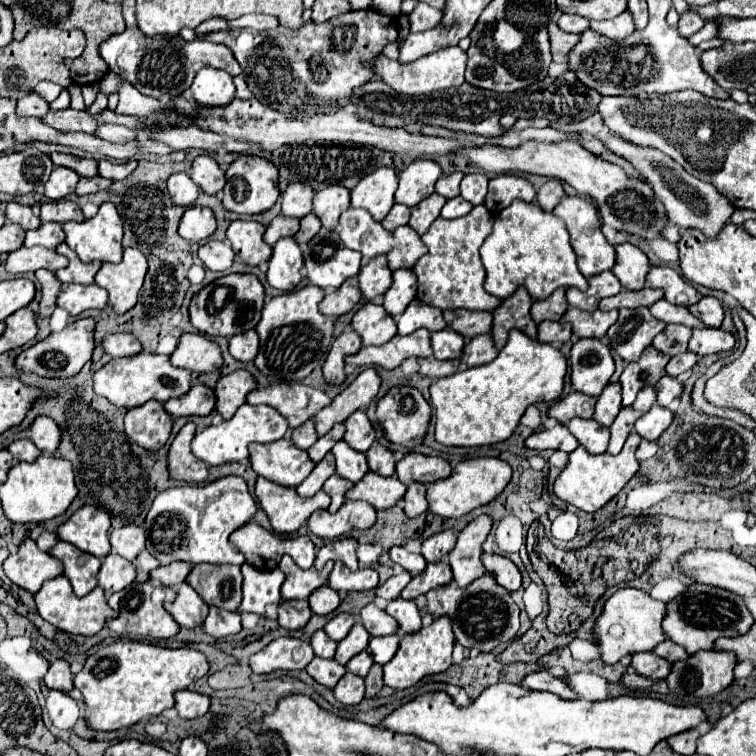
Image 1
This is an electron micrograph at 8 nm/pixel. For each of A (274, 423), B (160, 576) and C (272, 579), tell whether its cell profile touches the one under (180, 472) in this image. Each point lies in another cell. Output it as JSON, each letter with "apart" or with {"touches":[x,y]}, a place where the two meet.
{"A":{"touches":[194,453]},"B":"apart","C":"apart"}

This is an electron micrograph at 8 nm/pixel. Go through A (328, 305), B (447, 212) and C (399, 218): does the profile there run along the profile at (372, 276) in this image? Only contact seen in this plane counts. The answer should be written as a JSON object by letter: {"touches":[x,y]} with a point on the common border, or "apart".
{"A":{"touches":[359,286]},"B":"apart","C":"apart"}

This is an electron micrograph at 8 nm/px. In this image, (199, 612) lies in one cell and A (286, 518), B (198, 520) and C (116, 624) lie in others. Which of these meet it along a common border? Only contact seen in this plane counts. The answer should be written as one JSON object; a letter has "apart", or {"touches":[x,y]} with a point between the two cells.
{"A":"apart","B":"apart","C":{"touches":[170,614]}}

